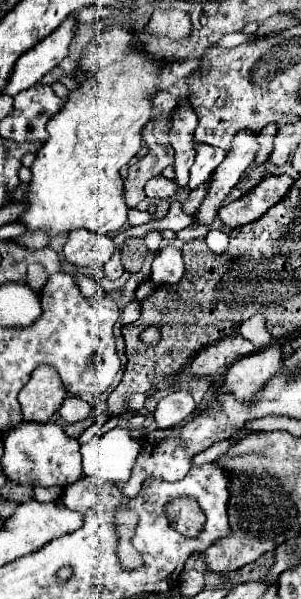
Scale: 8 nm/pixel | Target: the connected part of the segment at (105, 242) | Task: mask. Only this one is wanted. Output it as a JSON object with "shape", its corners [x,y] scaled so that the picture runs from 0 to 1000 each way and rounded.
{"shape":[[[289,381],[243,384],[216,407],[216,434],[256,444],[302,444],[336,451],[342,441],[382,424],[382,404],[369,394],[316,391]]]}

